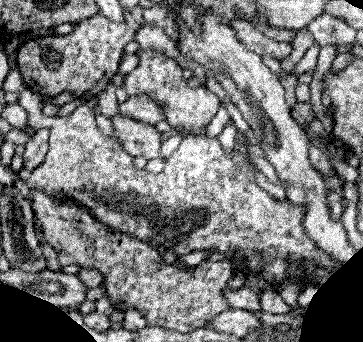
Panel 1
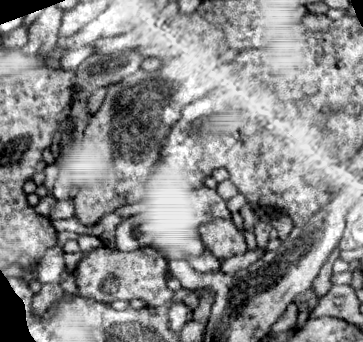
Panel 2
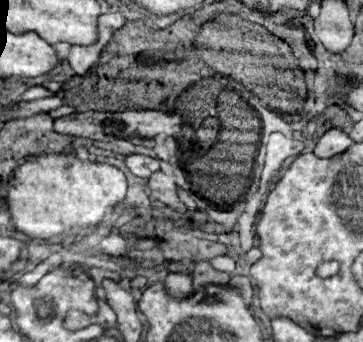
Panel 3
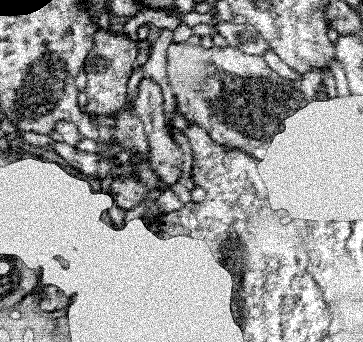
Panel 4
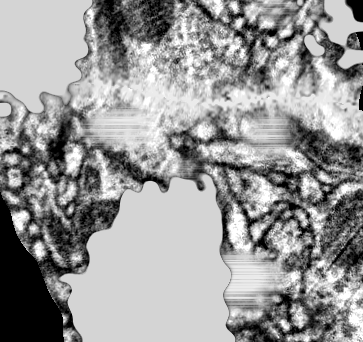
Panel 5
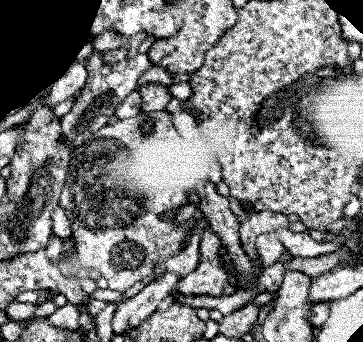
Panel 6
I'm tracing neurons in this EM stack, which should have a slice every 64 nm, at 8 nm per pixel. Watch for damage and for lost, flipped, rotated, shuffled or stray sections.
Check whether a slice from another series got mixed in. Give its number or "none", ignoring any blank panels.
3

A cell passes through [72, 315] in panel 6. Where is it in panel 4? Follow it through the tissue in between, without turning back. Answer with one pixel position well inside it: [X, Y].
[183, 4]

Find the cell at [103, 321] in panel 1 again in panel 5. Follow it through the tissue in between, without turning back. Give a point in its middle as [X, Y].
[15, 177]

